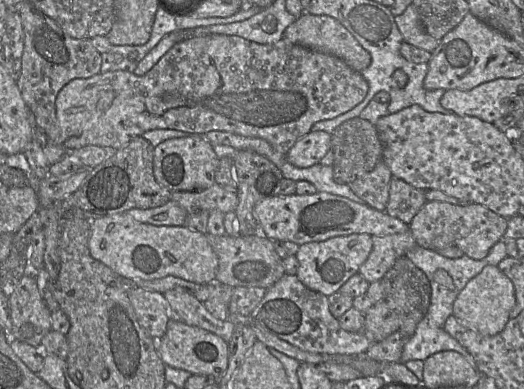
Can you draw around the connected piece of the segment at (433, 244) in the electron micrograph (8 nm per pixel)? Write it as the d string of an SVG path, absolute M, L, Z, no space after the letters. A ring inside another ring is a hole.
M432 201L420 209L410 223L410 230L418 246L438 252L447 247L456 247L474 260L484 259L491 248L504 240L508 218L504 218L483 205L470 203L457 206L446 202Z

